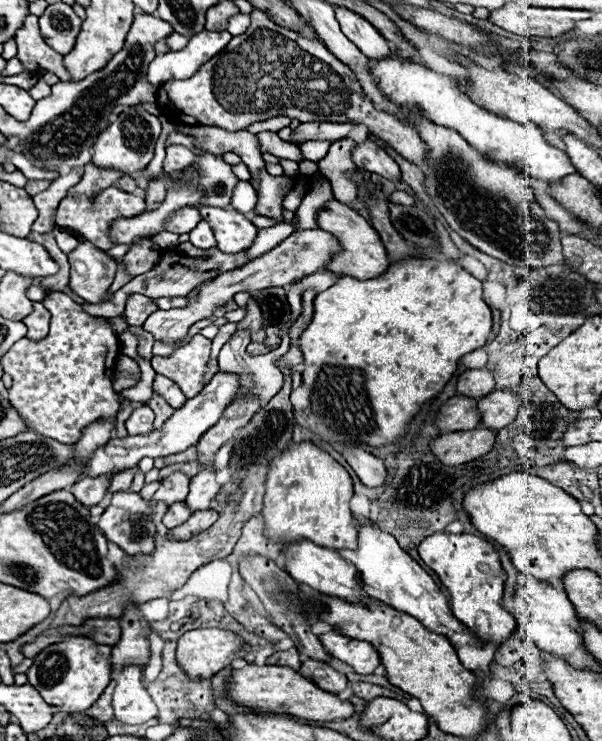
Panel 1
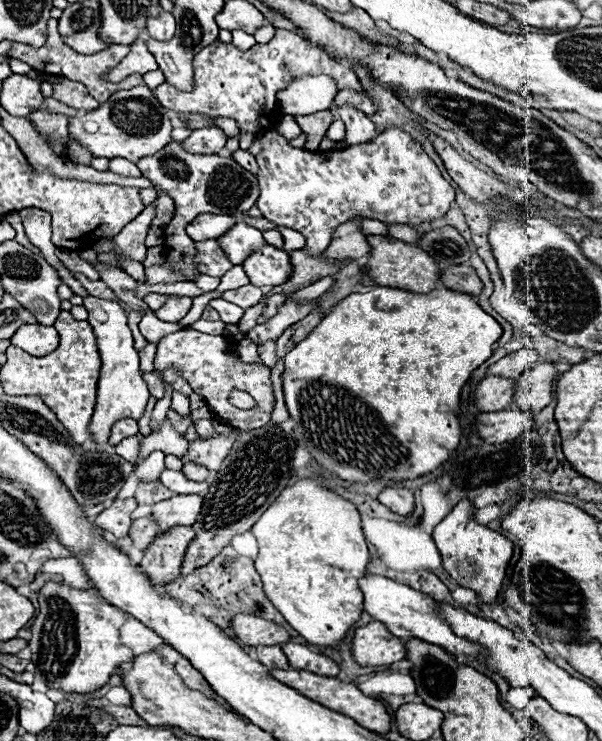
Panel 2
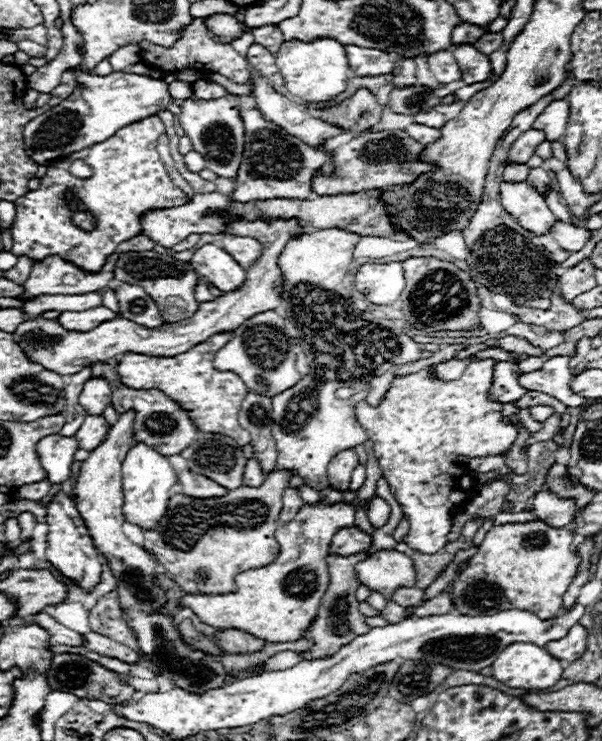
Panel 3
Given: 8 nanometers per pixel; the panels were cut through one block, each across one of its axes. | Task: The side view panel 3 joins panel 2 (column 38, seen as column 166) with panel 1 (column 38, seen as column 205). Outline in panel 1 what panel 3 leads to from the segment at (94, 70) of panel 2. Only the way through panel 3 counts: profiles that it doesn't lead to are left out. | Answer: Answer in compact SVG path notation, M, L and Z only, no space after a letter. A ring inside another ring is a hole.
M28 16L24 28L16 36L18 54L16 58L30 70L48 70L54 72L62 82L70 80L70 72L62 64L62 54L54 52L42 38L38 28L38 16Z

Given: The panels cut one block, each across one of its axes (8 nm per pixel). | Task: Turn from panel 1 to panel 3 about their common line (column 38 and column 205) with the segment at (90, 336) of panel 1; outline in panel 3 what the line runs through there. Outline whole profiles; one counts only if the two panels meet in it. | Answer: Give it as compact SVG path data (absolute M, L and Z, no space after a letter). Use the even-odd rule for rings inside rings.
M234 330L214 334L208 340L196 344L194 348L190 348L188 352L170 356L170 358L126 352L122 356L122 360L118 362L118 366L116 366L116 372L118 372L120 380L122 380L122 384L126 384L128 388L134 388L134 390L156 388L156 390L164 392L170 400L178 402L188 412L188 416L192 418L198 432L202 432L202 434L206 434L206 432L226 434L226 436L234 438L238 444L244 446L244 444L250 444L250 434L244 428L240 428L236 416L240 412L242 400L246 398L248 388L244 386L244 382L240 380L238 374L222 372L222 370L216 370L212 366L214 354L230 338L234 338Z

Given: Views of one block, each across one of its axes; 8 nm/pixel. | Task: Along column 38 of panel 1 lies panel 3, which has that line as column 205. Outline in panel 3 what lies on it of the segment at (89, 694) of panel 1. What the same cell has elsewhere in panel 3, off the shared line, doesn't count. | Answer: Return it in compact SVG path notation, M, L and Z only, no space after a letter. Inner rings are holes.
M134 412L122 414L118 422L110 428L102 446L90 452L90 456L82 462L72 492L72 500L78 508L78 514L88 524L90 536L98 552L106 558L110 572L116 578L116 592L118 592L122 612L126 616L130 630L136 636L136 642L144 658L154 664L156 674L170 674L174 686L186 692L202 694L206 690L226 686L226 676L230 672L226 672L222 662L218 662L214 656L192 648L182 640L182 634L178 632L174 618L166 612L166 602L168 602L166 592L152 580L156 578L158 562L148 552L134 546L122 532L124 492L122 492L120 464L132 446L132 418Z

